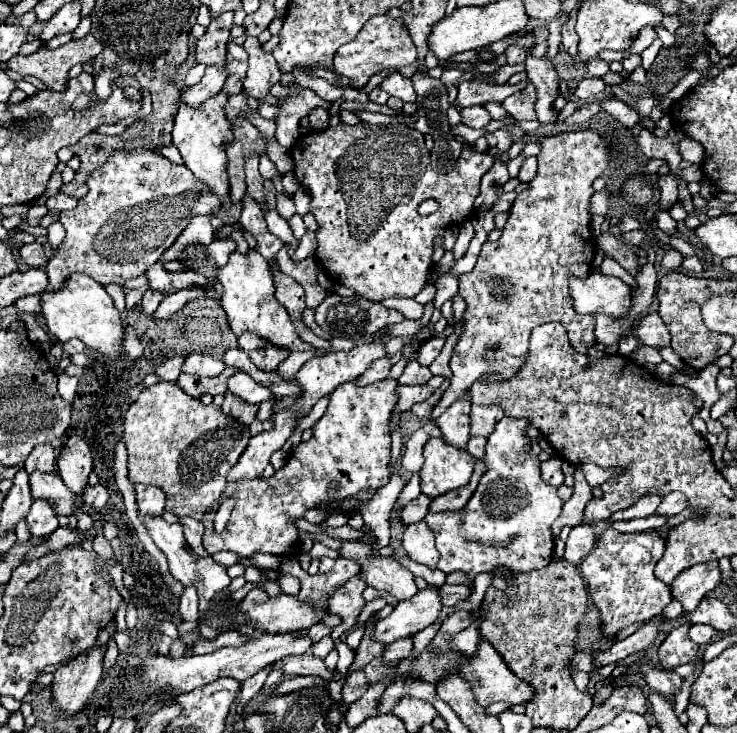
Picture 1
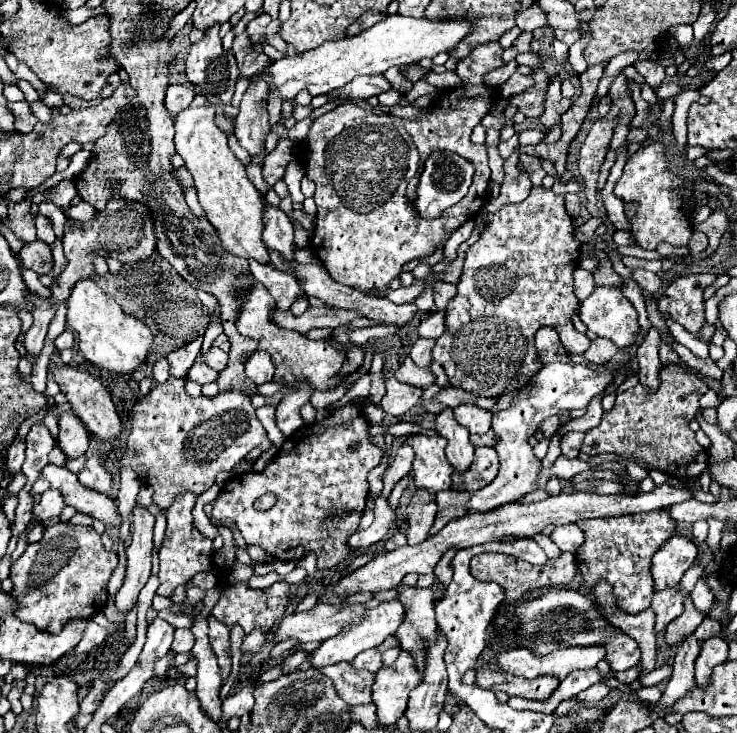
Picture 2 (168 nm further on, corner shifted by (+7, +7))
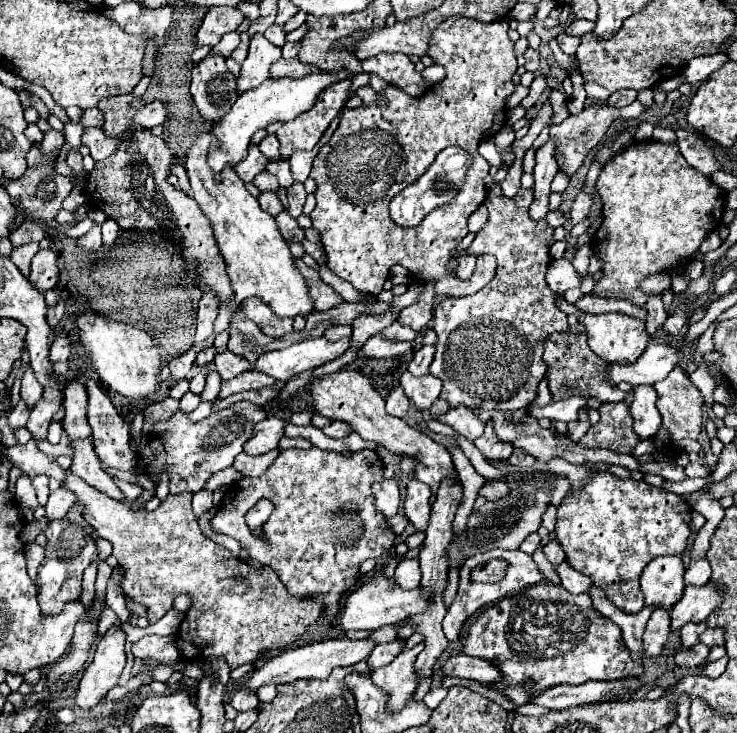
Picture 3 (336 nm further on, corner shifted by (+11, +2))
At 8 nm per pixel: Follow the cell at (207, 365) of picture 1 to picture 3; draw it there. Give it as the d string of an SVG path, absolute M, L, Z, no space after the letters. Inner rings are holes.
M229 350L223 352L223 354L217 354L215 360L213 360L213 364L215 364L215 370L219 372L219 376L223 380L231 380L233 376L251 370L251 364L245 358L237 356L237 354L229 352Z

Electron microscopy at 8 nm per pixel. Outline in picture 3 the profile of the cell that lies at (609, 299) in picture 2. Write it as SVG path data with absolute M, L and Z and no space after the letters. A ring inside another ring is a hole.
M621 312L613 314L585 314L583 324L587 328L589 336L589 348L607 364L629 364L637 362L637 358L643 354L649 342L649 334L645 330L645 322L641 318L633 318Z

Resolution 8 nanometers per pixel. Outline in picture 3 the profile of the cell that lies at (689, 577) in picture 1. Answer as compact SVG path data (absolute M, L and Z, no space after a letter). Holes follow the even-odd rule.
M655 610L643 632L643 658L655 658L661 654L667 636L671 632L671 618L667 610Z

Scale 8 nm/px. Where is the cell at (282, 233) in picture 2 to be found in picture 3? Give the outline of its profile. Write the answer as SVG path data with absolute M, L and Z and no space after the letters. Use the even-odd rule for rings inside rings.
M295 260L295 264L297 264L297 268L301 270L303 278L307 280L309 294L311 294L311 298L313 298L313 302L315 302L315 308L317 308L319 312L331 310L333 306L345 302L345 300L343 300L343 298L341 298L329 284L325 284L325 282L321 280L321 276L319 276L313 268L305 266L303 260Z

